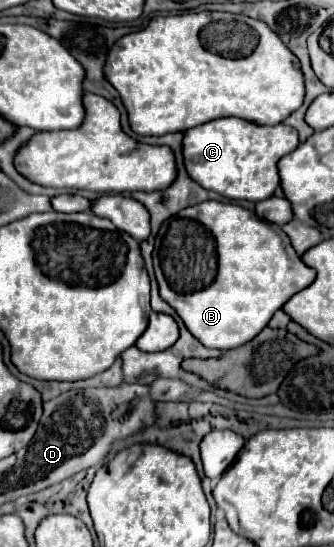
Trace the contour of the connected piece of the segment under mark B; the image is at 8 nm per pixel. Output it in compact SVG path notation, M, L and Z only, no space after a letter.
M210 200L182 210L176 216L176 226L170 230L162 248L162 270L156 272L160 296L178 312L186 328L206 348L232 350L250 342L262 332L262 328L268 326L276 310L280 310L296 292L310 286L316 278L316 270L308 268L296 250L292 250L290 238L284 230L280 230L280 226L258 220L250 214L250 210L236 204Z

